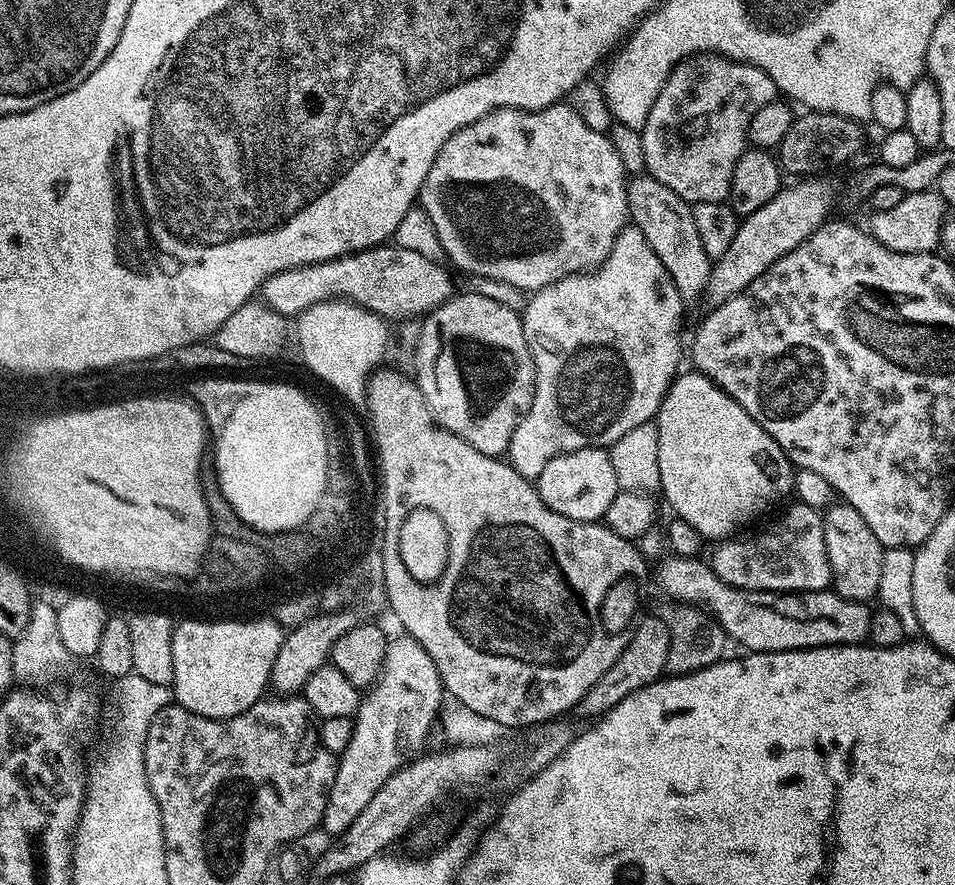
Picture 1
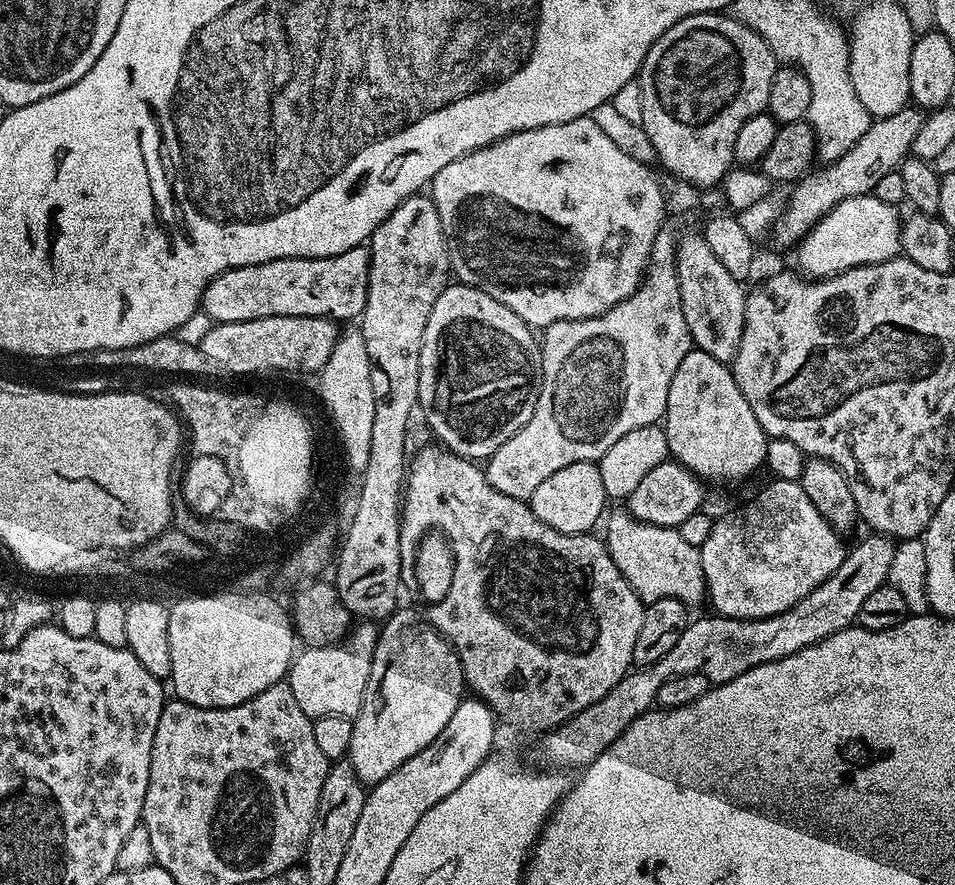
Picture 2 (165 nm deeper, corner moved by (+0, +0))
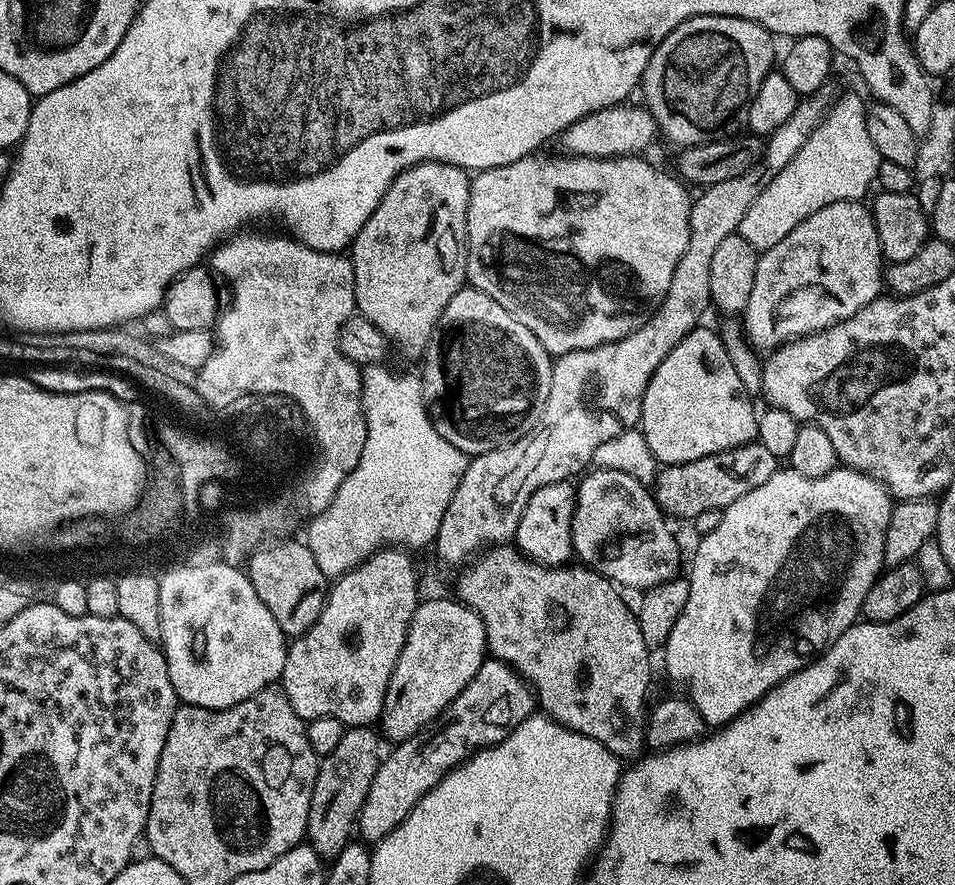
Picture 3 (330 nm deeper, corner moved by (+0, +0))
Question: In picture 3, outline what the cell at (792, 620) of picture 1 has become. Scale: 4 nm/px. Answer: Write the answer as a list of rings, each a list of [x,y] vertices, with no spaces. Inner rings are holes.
[[[593,467],[579,477],[575,489],[572,551],[581,565],[594,569],[621,589],[647,590],[679,573],[676,571],[680,568],[680,544],[668,526],[669,521],[657,506],[655,495],[642,482],[630,478],[630,474],[622,474],[622,470]]]

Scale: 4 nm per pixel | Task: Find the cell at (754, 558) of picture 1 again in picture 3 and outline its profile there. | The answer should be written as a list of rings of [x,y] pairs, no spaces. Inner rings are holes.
[[[791,466],[777,470],[762,486],[750,490],[750,494],[742,494],[738,502],[722,511],[722,522],[710,530],[710,534],[699,537],[700,545],[692,556],[692,573],[686,576],[690,586],[690,598],[686,598],[686,606],[682,606],[682,614],[678,614],[678,622],[674,622],[674,630],[670,630],[670,638],[666,638],[662,649],[664,655],[664,672],[686,693],[687,699],[698,710],[705,725],[723,726],[734,717],[740,716],[752,705],[758,703],[771,688],[778,687],[786,678],[790,678],[798,670],[812,663],[833,642],[852,625],[861,619],[864,611],[864,599],[880,576],[884,563],[884,543],[886,542],[886,526],[890,526],[890,514],[894,507],[894,498],[888,488],[873,476],[867,476],[853,468],[837,466],[818,478],[810,478],[806,474],[798,474]]]

